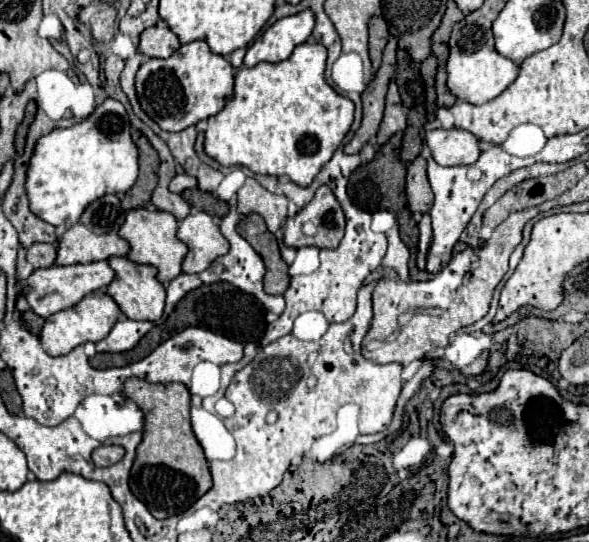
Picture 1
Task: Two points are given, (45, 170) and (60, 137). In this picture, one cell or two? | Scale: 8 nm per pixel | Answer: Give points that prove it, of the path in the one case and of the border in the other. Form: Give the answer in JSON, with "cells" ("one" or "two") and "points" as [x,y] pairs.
{"cells":"one","points":[[51,154]]}

